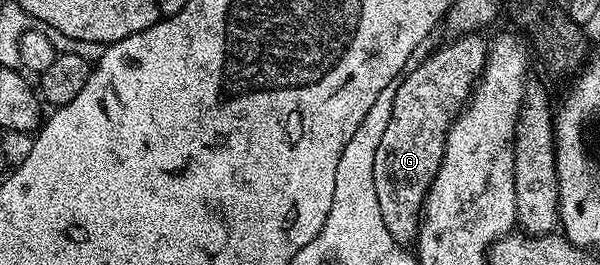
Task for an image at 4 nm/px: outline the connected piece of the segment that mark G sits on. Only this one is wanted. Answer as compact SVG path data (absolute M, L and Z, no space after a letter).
M477 32L467 33L454 39L451 45L436 50L427 61L420 62L418 66L415 64L397 82L393 90L392 119L388 119L388 127L384 131L384 136L380 138L372 175L376 178L376 200L380 203L380 215L384 218L384 227L388 227L392 239L403 247L409 246L409 241L411 244L417 238L418 224L422 222L422 204L426 201L426 193L430 189L436 171L442 165L446 132L459 113L466 108L466 102L469 101L474 86L481 78L487 56L487 38L482 38Z

